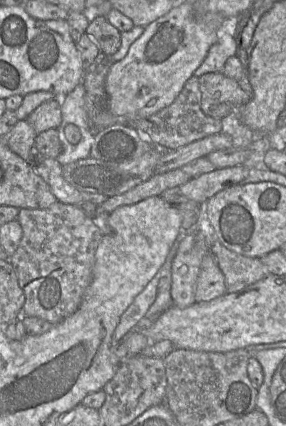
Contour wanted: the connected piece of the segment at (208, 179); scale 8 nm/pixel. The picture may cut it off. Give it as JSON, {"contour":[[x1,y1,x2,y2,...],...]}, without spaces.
{"contour":[[245,165,216,168,210,173,191,178,179,186,183,196,199,204,204,204,219,191,234,184,240,184,249,174]]}

